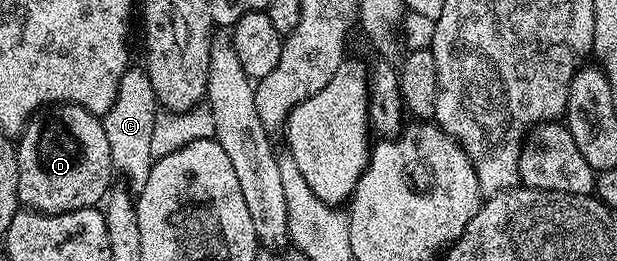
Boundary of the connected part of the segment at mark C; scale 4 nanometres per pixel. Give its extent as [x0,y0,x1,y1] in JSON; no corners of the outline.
[102,65,157,193]

